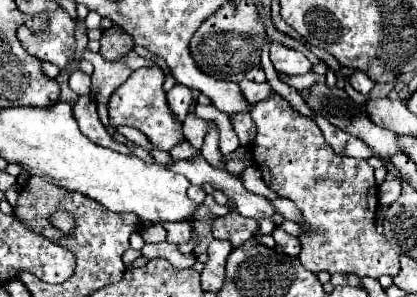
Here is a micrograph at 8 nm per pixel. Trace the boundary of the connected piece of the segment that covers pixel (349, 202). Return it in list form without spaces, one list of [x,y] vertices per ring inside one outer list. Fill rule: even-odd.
[[[272,94],[266,100],[260,100],[252,106],[250,116],[258,128],[254,144],[252,144],[252,156],[256,168],[260,168],[262,178],[266,186],[270,186],[278,196],[292,200],[298,210],[302,212],[302,224],[300,224],[300,262],[306,270],[318,274],[322,270],[336,274],[356,274],[360,278],[380,278],[384,274],[396,276],[400,272],[400,254],[396,254],[390,246],[390,242],[378,234],[376,230],[376,206],[378,206],[378,186],[374,182],[374,168],[368,166],[366,160],[360,158],[346,158],[338,156],[324,140],[322,130],[316,126],[316,122],[308,116],[302,116],[298,110],[290,106],[288,100],[284,100],[278,94]]]

